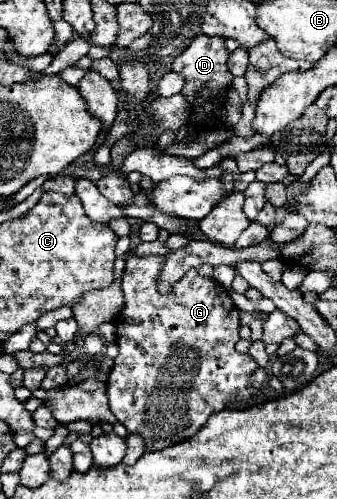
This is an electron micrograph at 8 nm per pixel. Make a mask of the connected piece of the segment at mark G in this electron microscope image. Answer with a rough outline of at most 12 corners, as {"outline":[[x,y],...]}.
{"outline":[[130,256],[108,406],[146,450],[248,408],[240,316]]}

